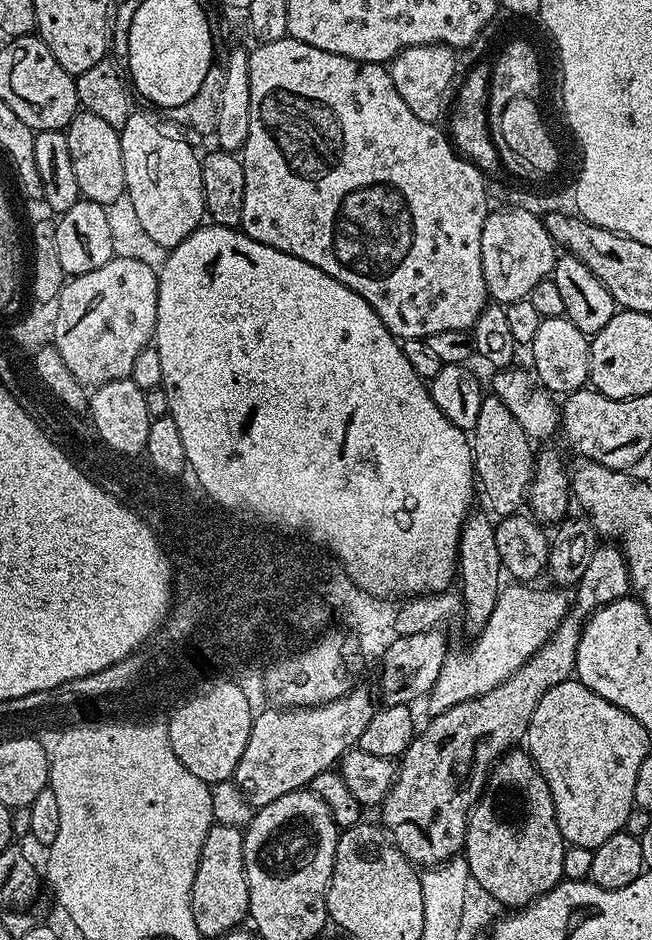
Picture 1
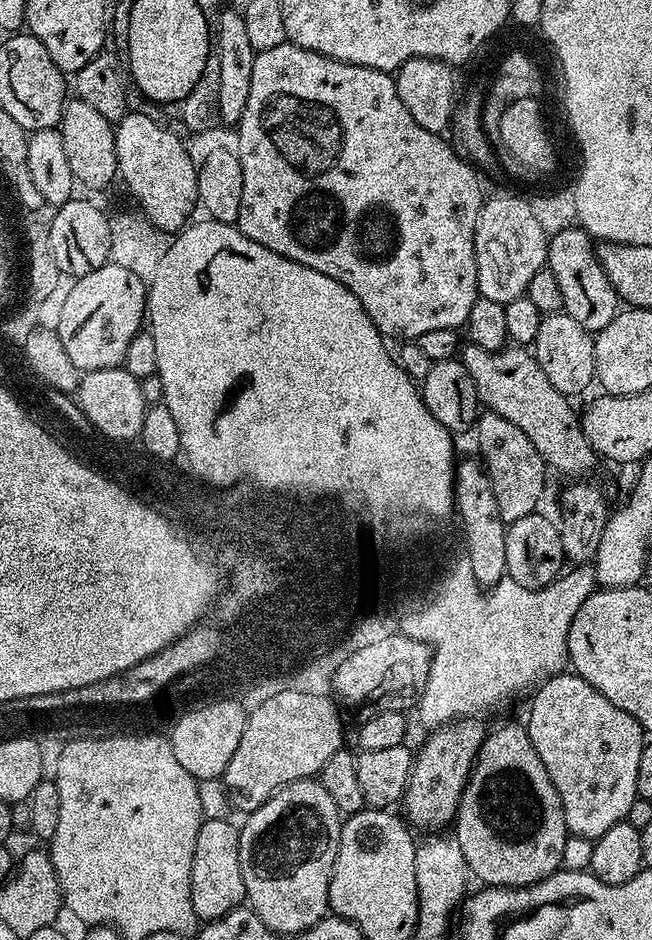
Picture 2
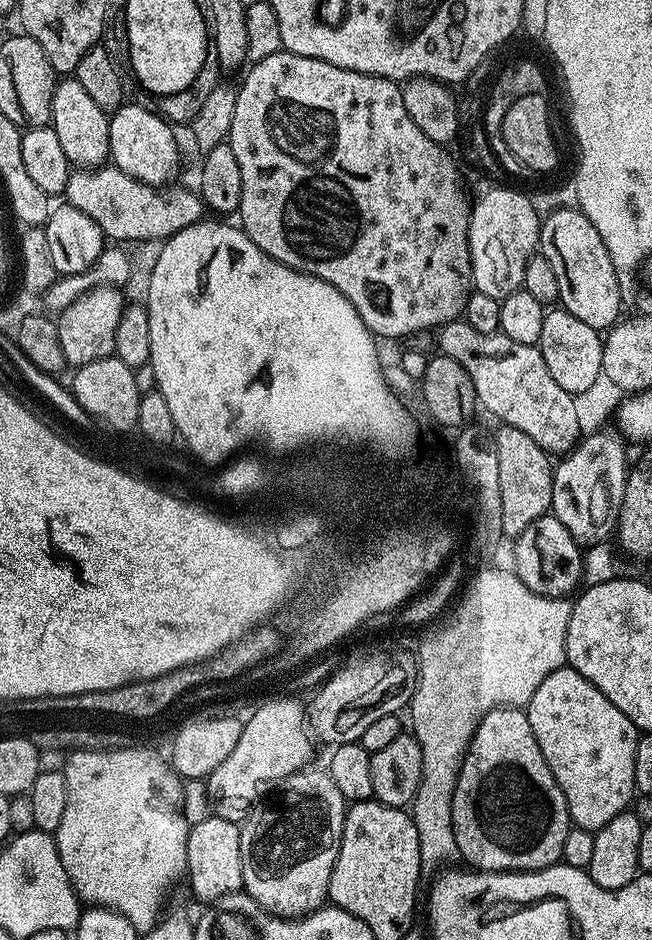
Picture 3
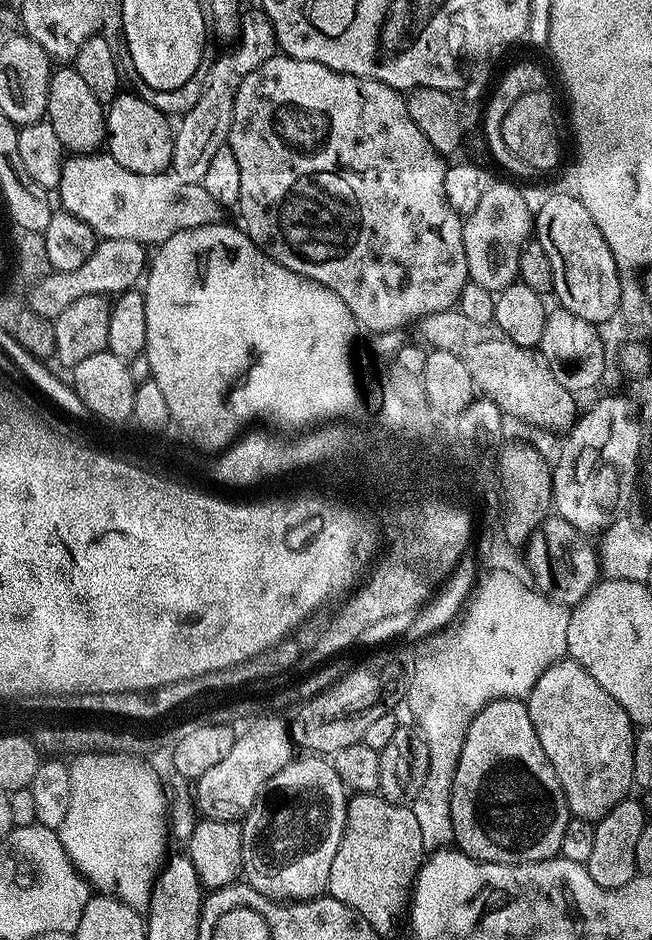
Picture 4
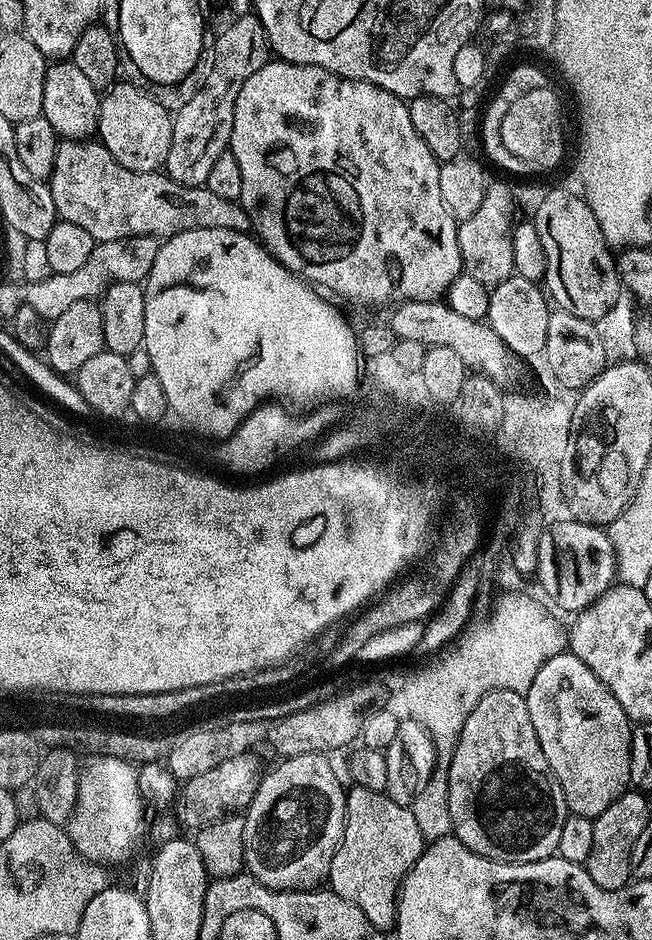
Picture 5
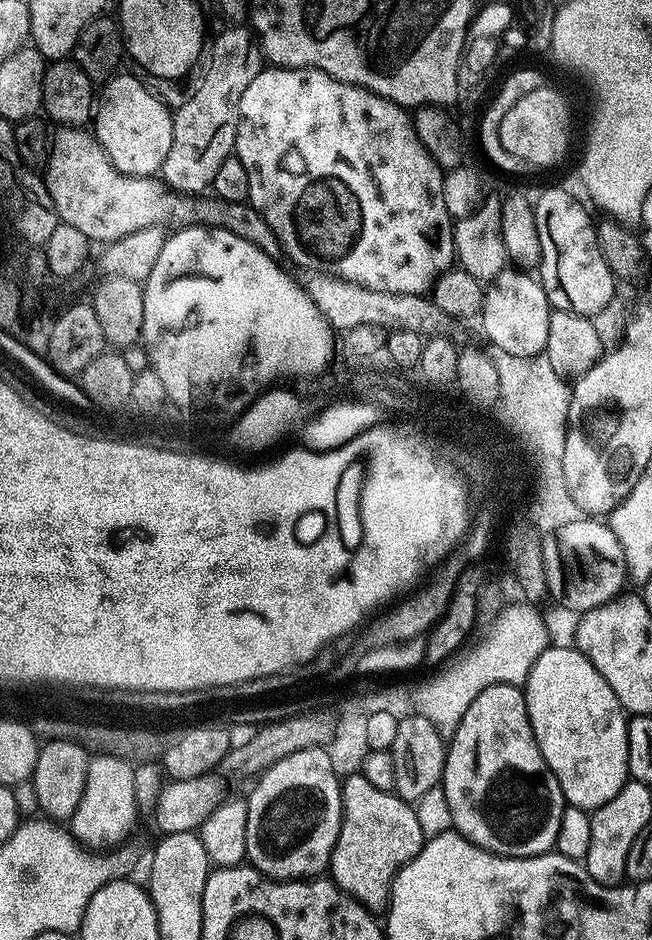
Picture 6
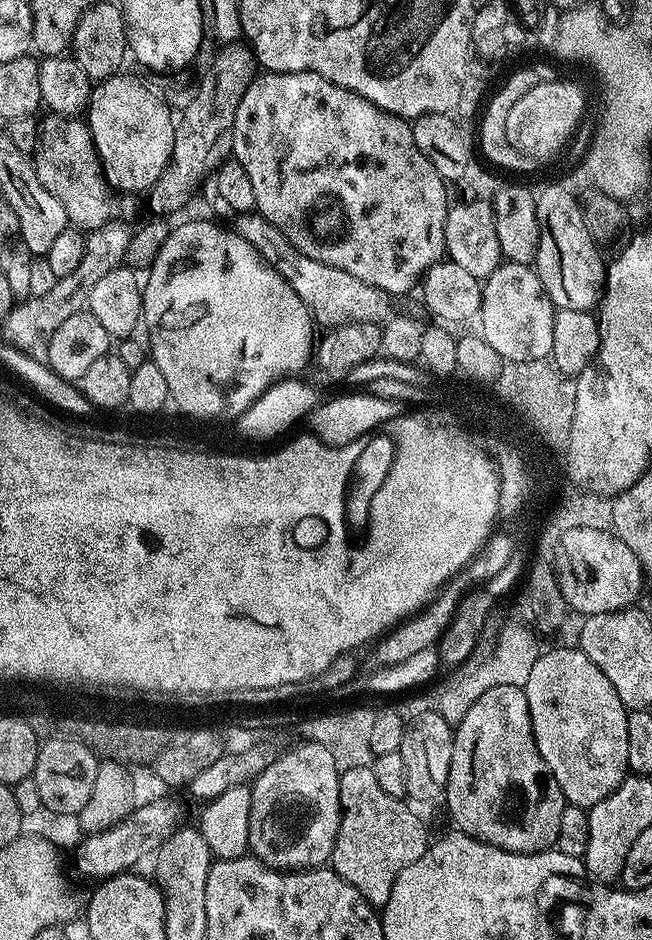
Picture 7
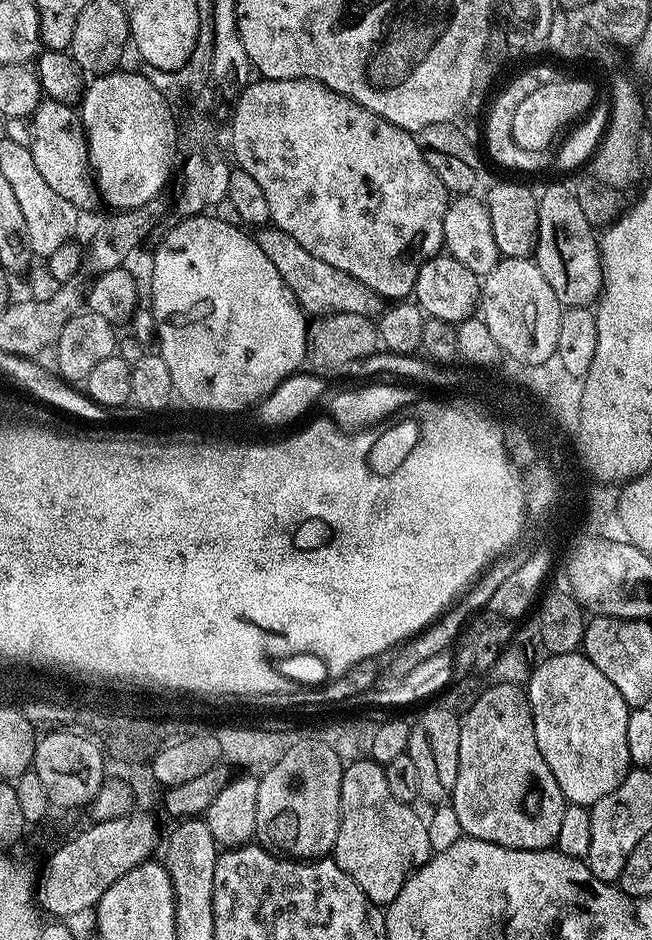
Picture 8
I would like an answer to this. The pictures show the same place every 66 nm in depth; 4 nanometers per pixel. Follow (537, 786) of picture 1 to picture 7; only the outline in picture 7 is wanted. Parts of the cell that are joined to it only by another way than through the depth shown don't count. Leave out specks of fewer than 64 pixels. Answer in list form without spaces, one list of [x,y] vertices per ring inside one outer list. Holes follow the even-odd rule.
[[[513,684],[494,686],[486,690],[470,710],[466,710],[466,718],[454,728],[448,783],[443,792],[448,799],[448,812],[456,823],[453,825],[475,840],[507,852],[542,852],[555,845],[566,801],[536,745],[530,706],[523,688]]]

